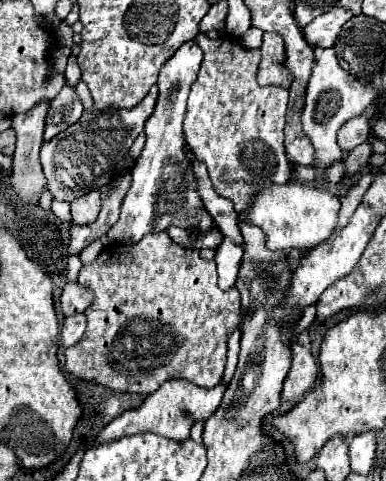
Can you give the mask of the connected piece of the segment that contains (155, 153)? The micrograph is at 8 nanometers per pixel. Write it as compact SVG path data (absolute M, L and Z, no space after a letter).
M183 43L177 53L163 65L159 73L159 97L153 115L145 125L147 143L143 153L133 167L133 183L123 199L121 217L109 229L109 241L141 241L147 233L167 231L171 225L185 229L213 229L213 221L209 213L203 209L199 193L195 189L195 179L191 173L191 161L185 153L185 135L183 135L183 117L185 117L185 101L189 95L189 87L197 79L197 71L201 69L203 51L197 49L197 43Z

